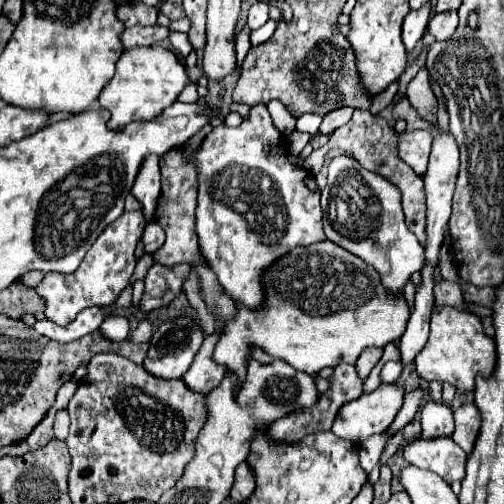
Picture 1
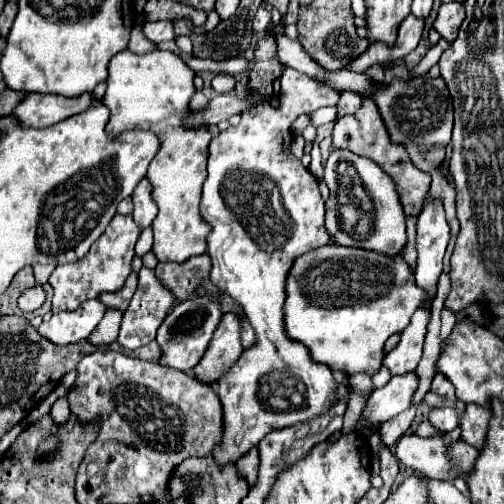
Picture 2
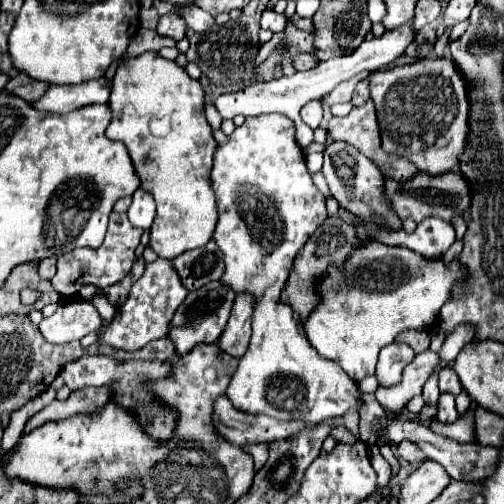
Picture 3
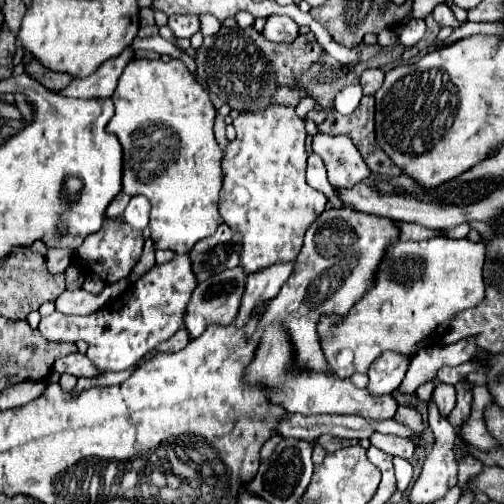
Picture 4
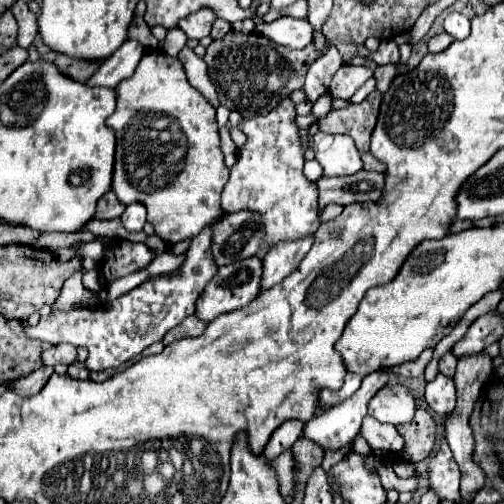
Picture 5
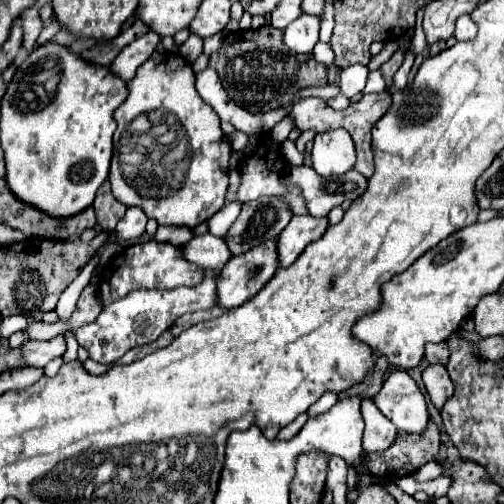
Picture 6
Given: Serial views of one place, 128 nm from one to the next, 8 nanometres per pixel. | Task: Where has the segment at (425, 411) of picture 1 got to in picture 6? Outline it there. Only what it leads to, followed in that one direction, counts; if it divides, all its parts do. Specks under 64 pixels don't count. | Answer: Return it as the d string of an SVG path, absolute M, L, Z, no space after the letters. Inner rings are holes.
M430 364L422 372L422 380L424 380L424 386L428 390L430 402L436 408L440 408L452 396L452 392L454 392L454 384L452 384L444 364Z

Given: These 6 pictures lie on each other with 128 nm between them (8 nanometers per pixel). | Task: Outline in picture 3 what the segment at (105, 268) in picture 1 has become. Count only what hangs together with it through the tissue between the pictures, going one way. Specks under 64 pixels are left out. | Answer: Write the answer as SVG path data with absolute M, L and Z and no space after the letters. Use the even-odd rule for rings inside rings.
M112 212L106 238L98 248L76 248L76 250L58 258L58 272L52 278L52 286L56 288L56 292L62 298L68 298L68 296L76 296L85 284L94 284L98 288L108 288L108 286L120 282L130 272L130 268L136 260L134 250L140 244L140 236L142 236L142 230L134 228L128 222L126 214Z

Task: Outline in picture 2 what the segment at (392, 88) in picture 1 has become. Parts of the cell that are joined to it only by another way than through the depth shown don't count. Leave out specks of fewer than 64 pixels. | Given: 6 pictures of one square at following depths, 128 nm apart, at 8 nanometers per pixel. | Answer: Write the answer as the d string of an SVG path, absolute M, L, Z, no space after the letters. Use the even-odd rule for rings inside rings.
M442 38L440 42L430 47L425 57L421 60L420 64L413 68L409 78L415 78L416 76L426 76L431 67L438 63L442 53L450 48L450 44L452 44L452 42L448 42L448 40L444 40L444 38Z

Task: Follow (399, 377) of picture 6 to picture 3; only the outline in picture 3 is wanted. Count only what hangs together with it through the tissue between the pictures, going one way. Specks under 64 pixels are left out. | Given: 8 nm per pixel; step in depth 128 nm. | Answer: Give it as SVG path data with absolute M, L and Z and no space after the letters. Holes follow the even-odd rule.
M260 114L246 118L244 124L228 136L228 142L218 146L210 178L218 204L218 226L214 240L224 252L226 262L226 272L220 280L232 286L236 292L252 292L256 296L250 346L232 374L226 396L238 410L266 414L278 420L298 418L306 424L318 424L332 416L342 418L348 410L360 410L364 402L356 382L352 382L332 360L326 360L314 352L314 348L308 344L308 338L300 334L300 326L292 308L280 302L280 292L286 286L298 250L328 216L326 198L314 186L306 170L302 146L296 142L294 122L284 114Z

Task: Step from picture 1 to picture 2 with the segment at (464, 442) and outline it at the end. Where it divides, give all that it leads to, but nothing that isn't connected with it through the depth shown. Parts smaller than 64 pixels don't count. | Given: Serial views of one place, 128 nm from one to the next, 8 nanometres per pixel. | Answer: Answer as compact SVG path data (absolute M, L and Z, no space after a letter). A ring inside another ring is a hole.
M468 404L466 412L464 412L462 420L460 420L460 428L462 428L460 438L464 442L468 442L470 446L482 450L484 444L486 444L490 418L492 418L490 408L484 408L484 406L478 406L478 404Z

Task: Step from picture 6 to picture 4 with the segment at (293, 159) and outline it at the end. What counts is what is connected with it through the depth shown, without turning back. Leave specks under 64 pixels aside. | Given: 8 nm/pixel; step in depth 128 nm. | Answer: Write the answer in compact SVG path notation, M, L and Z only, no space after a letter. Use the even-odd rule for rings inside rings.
M310 154L308 156L308 170L306 170L306 180L312 188L324 192L328 196L328 200L333 204L333 208L340 209L343 207L342 202L336 196L335 192L332 192L334 188L328 184L328 178L326 178L326 168L324 168L324 162L316 156L316 154Z

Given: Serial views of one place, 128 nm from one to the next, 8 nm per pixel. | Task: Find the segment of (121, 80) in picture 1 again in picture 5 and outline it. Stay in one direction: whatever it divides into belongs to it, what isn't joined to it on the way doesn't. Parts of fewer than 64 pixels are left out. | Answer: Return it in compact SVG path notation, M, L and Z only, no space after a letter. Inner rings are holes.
M154 50L154 52L148 52L144 54L144 58L140 60L136 72L132 78L120 82L116 86L116 94L118 94L118 106L114 110L114 114L106 120L106 124L116 132L116 162L114 162L114 178L112 178L112 190L116 192L118 200L124 202L124 204L132 204L132 202L140 202L146 206L148 210L148 222L154 226L156 234L164 240L164 242L170 242L170 244L176 244L176 242L182 242L186 238L194 238L198 236L198 232L210 224L214 218L218 218L222 214L222 206L220 206L220 194L222 194L222 188L224 184L228 182L228 168L224 166L224 154L222 154L222 148L220 148L220 132L218 132L218 126L216 126L216 108L212 104L208 104L208 100L198 92L194 90L190 84L188 84L188 78L186 78L186 72L184 72L184 66L180 64L178 58L174 56L168 56L164 50ZM162 132L168 132L168 140L170 142L162 142L160 140L160 134Z

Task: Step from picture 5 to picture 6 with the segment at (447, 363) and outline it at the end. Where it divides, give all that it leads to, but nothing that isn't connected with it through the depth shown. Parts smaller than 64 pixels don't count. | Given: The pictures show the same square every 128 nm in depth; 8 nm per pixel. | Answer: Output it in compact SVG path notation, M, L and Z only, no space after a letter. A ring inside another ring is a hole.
M440 342L440 344L426 344L426 360L430 364L434 364L434 362L446 364L448 362L448 346L444 342Z

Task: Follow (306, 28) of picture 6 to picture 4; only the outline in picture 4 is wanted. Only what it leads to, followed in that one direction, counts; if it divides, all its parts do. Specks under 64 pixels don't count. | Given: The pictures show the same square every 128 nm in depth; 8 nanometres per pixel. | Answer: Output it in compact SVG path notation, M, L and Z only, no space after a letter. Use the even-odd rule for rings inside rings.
M270 16L262 34L266 40L278 42L278 44L292 44L296 40L296 36L300 34L300 28L288 16Z

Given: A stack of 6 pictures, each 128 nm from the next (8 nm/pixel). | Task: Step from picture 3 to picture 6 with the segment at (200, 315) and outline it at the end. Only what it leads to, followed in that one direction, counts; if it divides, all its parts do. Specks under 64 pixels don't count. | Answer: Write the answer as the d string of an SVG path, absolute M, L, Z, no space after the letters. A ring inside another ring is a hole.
M276 238L250 248L246 254L234 256L218 280L220 306L236 308L250 300L274 276L278 266Z

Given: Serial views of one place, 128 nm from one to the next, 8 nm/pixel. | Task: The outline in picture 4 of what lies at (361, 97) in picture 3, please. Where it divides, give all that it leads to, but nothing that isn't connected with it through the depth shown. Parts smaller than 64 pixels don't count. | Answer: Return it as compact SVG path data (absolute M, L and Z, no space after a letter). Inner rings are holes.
M368 68L360 76L364 94L376 94L376 90L380 88L382 82L384 82L384 70L380 70L380 68Z

